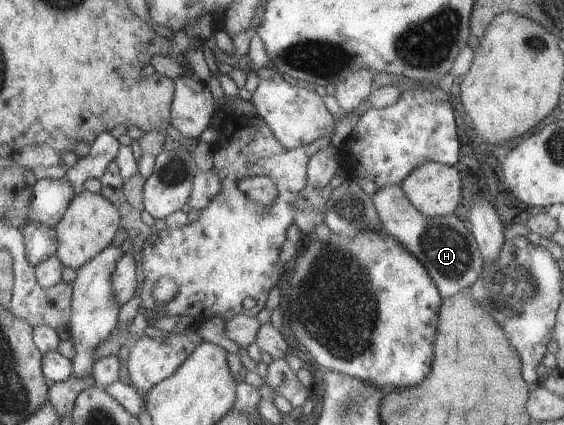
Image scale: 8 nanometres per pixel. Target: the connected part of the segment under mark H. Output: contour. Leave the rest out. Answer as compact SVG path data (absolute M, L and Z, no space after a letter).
M398 185L379 187L370 196L377 208L383 229L404 249L407 250L428 271L430 278L438 287L442 298L452 298L464 289L470 288L480 277L483 258L472 233L456 217L448 215L428 218L417 211L406 198Z

